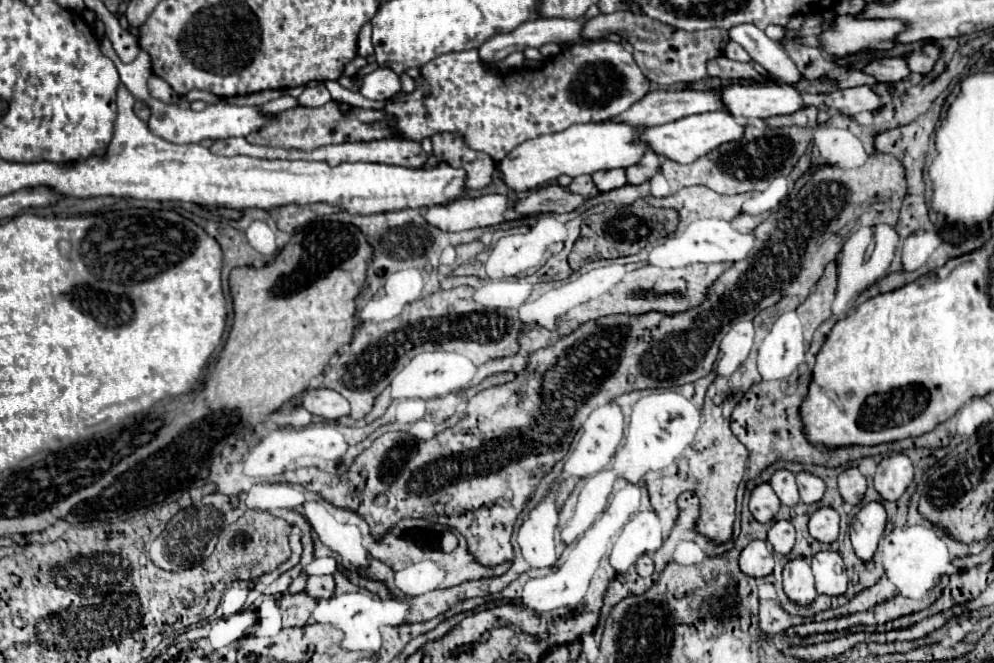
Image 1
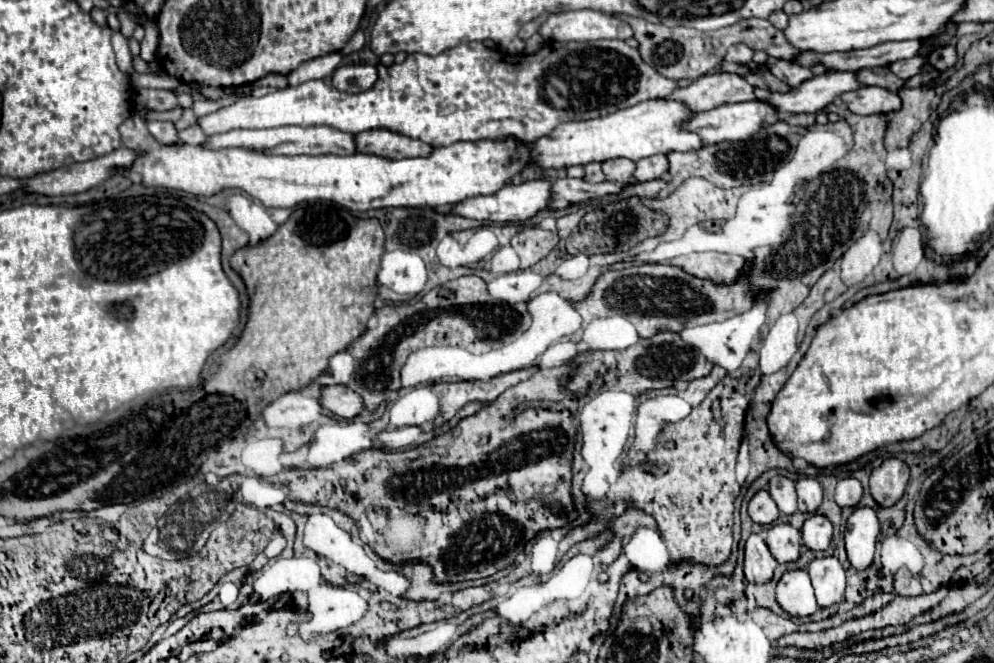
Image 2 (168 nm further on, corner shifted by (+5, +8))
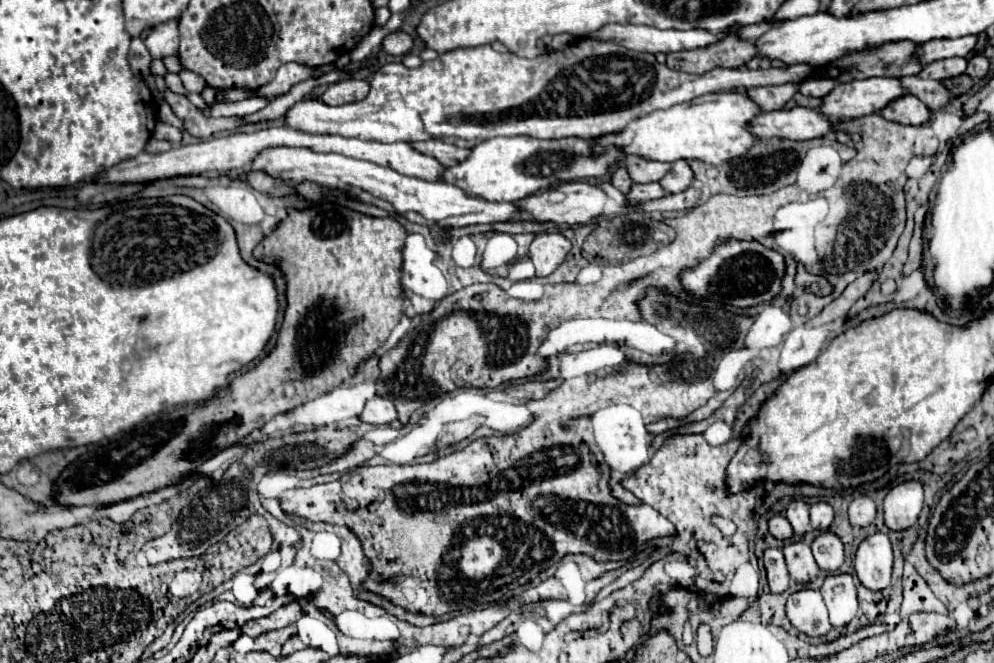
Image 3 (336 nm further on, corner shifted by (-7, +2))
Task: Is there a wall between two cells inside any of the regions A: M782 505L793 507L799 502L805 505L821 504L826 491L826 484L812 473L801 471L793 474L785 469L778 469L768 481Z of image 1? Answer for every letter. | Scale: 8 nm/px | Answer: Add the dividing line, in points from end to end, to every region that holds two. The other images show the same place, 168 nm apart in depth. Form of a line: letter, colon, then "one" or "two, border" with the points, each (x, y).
A: two, border (796, 474), (795, 483), (800, 501)

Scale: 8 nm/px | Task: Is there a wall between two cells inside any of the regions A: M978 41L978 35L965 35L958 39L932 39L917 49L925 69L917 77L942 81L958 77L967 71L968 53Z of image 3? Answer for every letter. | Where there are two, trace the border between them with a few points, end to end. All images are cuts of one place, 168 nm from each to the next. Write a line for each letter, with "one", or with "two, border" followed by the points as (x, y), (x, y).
A: two, border (966, 57), (951, 56), (940, 58), (926, 65)

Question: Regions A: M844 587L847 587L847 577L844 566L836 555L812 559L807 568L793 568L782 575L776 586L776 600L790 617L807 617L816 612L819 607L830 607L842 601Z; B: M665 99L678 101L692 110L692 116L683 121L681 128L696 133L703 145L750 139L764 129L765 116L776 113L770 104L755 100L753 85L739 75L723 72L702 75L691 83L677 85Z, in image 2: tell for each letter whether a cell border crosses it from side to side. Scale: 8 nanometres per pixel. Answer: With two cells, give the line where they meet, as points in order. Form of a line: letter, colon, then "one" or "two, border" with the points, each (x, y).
A: two, border (807, 568), (816, 603), (819, 606)
B: two, border (754, 100), (724, 103), (707, 110), (693, 112)

